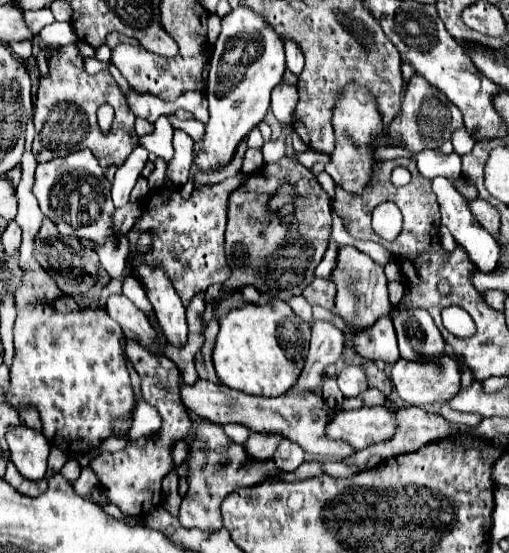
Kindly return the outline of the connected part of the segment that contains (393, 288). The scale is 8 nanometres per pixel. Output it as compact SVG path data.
M391 281L391 283L389 283L389 301L391 301L393 305L397 305L397 303L401 301L403 293L405 293L405 285L403 285L401 281Z

